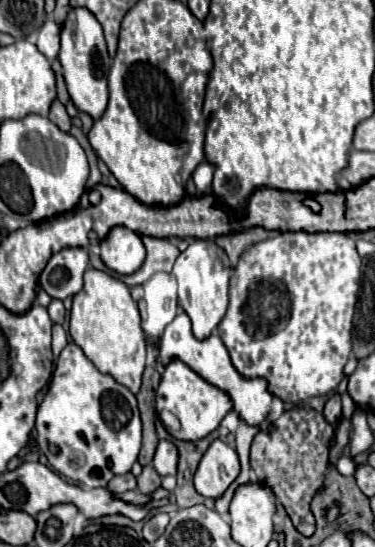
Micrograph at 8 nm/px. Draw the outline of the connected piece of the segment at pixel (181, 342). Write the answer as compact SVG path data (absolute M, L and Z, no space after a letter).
M185 311L175 315L175 319L165 327L165 331L157 343L157 363L161 363L165 367L173 359L183 361L187 367L191 367L207 383L225 391L233 399L233 407L241 415L243 421L247 421L249 425L265 423L265 419L271 411L271 399L273 399L271 393L267 391L267 383L263 379L241 377L237 373L237 369L233 367L233 363L229 359L229 351L217 333L213 333L213 337L205 337L205 341L197 341L197 337L193 337L191 321L189 321L189 317L185 317Z

